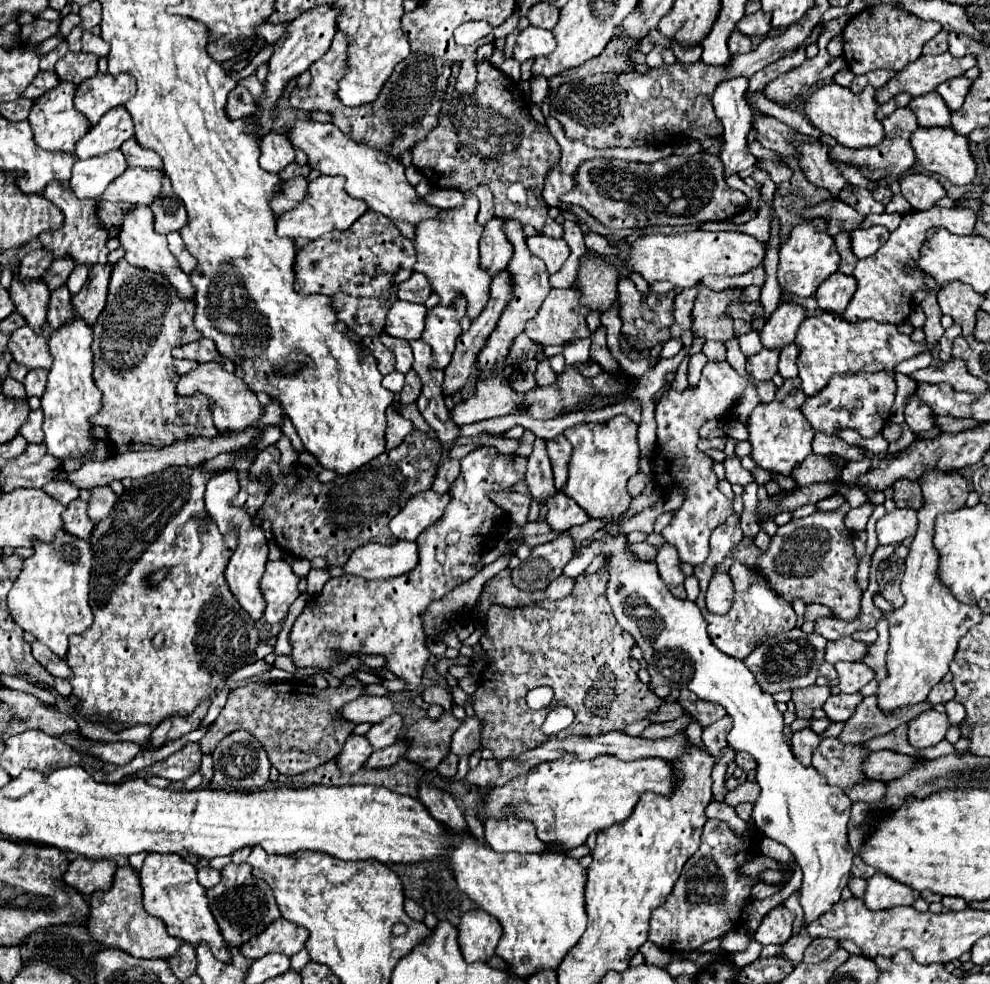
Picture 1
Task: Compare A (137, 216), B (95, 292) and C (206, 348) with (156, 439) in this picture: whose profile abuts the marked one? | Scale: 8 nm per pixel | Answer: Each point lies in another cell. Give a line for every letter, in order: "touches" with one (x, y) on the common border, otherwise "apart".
A: touches (160, 275)
B: touches (106, 296)
C: touches (183, 344)

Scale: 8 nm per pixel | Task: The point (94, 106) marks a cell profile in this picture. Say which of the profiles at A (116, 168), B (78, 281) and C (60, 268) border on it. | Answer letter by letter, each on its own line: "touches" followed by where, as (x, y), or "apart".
A: apart
B: apart
C: apart

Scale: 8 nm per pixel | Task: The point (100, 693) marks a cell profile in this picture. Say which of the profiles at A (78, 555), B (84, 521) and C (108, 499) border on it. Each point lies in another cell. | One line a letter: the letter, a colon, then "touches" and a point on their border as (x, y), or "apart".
A: touches (88, 599)
B: touches (91, 531)
C: touches (109, 513)

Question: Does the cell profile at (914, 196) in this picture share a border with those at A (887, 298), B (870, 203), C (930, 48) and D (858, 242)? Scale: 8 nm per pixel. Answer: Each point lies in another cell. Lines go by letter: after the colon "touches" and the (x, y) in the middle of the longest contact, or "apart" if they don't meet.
A: touches (923, 210)
B: apart
C: apart
D: apart

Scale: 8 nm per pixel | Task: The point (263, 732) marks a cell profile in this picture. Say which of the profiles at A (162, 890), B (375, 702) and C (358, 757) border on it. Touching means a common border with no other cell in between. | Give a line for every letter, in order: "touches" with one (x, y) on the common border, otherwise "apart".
A: apart
B: touches (346, 704)
C: touches (343, 746)

